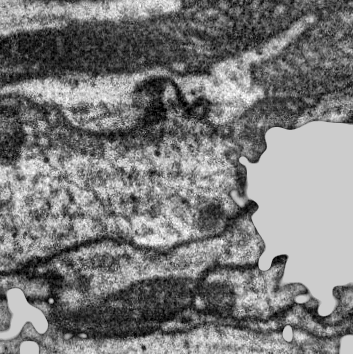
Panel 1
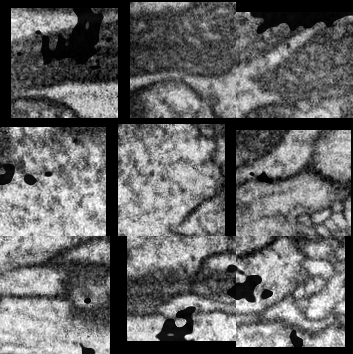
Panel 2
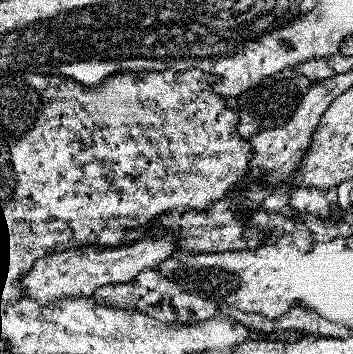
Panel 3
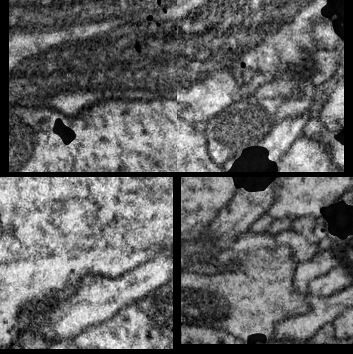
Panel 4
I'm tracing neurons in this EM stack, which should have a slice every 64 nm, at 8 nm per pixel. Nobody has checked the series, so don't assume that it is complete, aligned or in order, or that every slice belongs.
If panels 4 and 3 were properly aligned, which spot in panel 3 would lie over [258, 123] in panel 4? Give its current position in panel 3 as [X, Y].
[286, 97]

